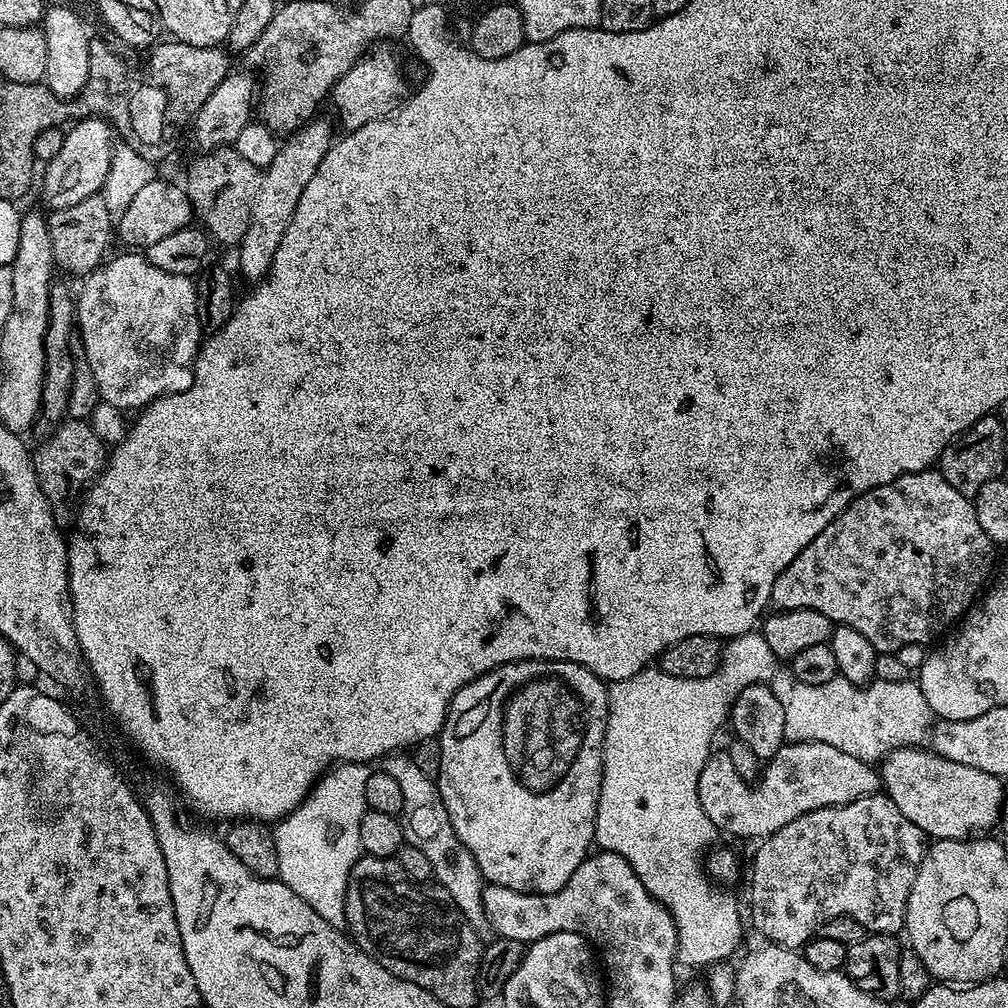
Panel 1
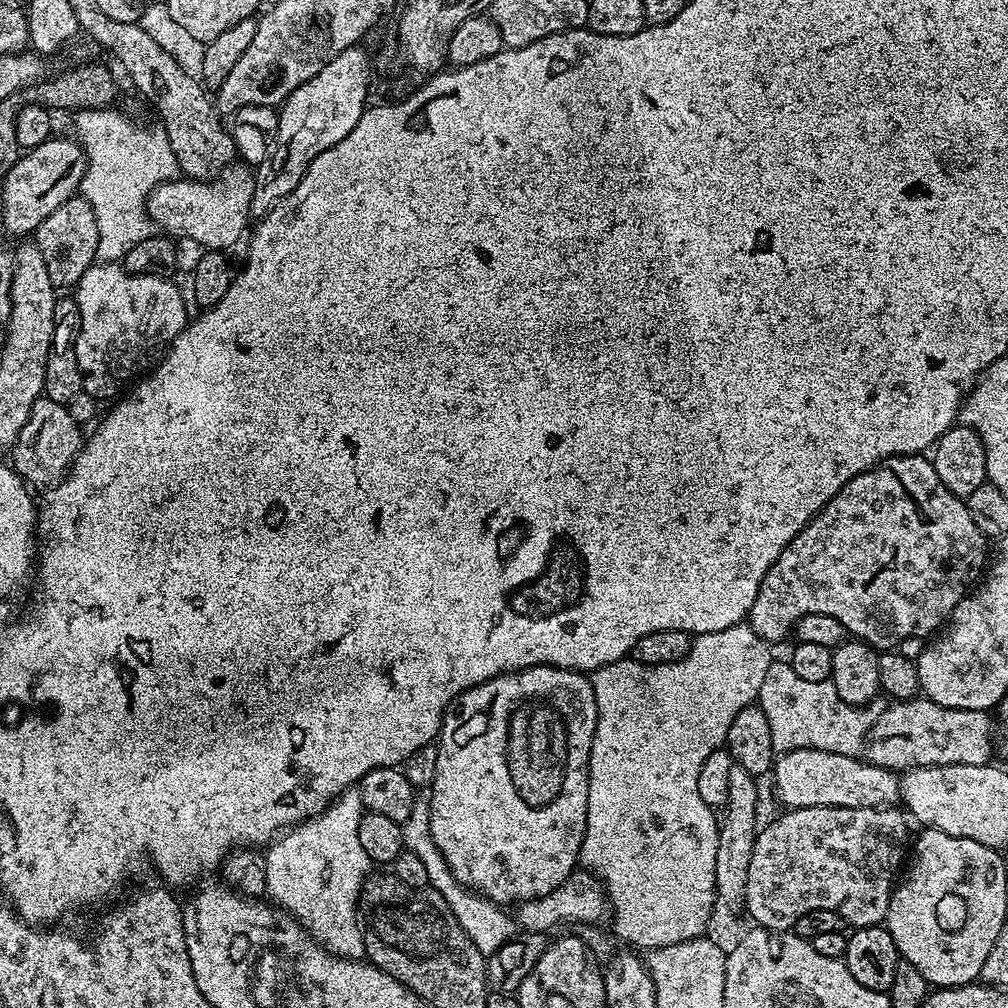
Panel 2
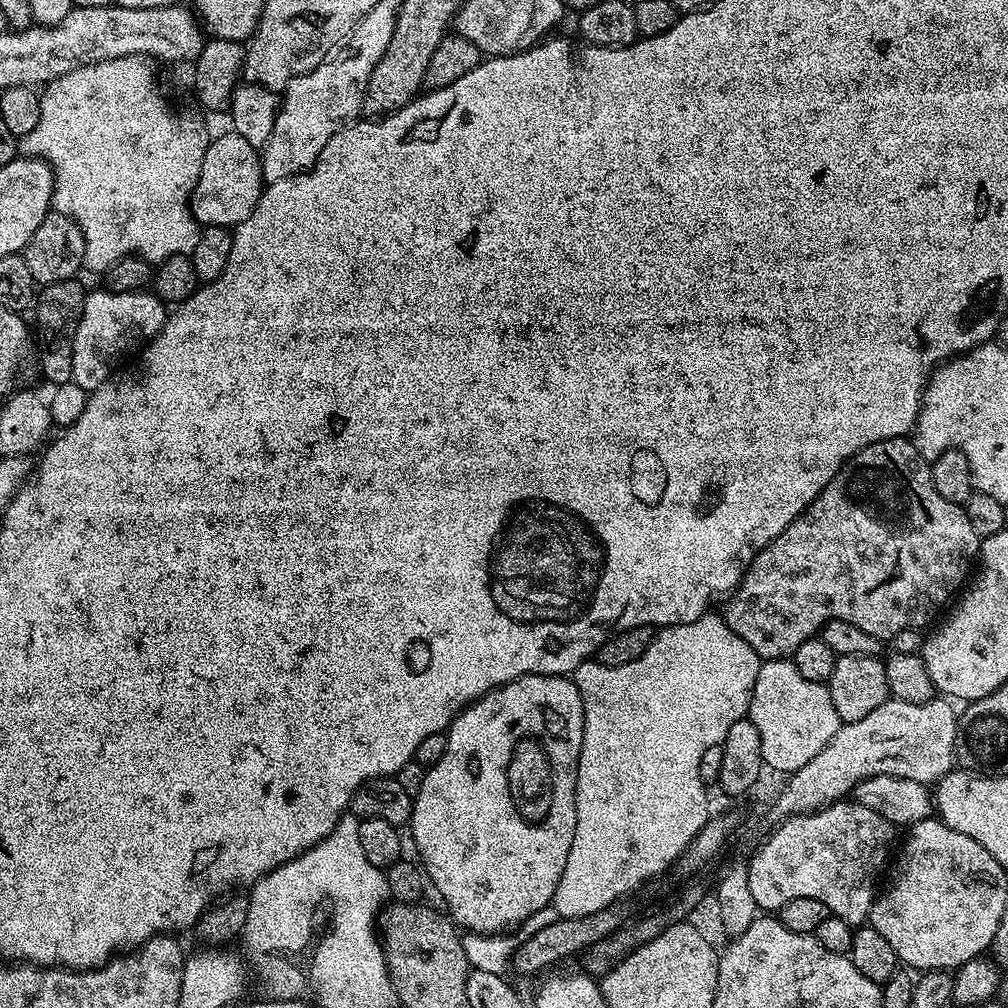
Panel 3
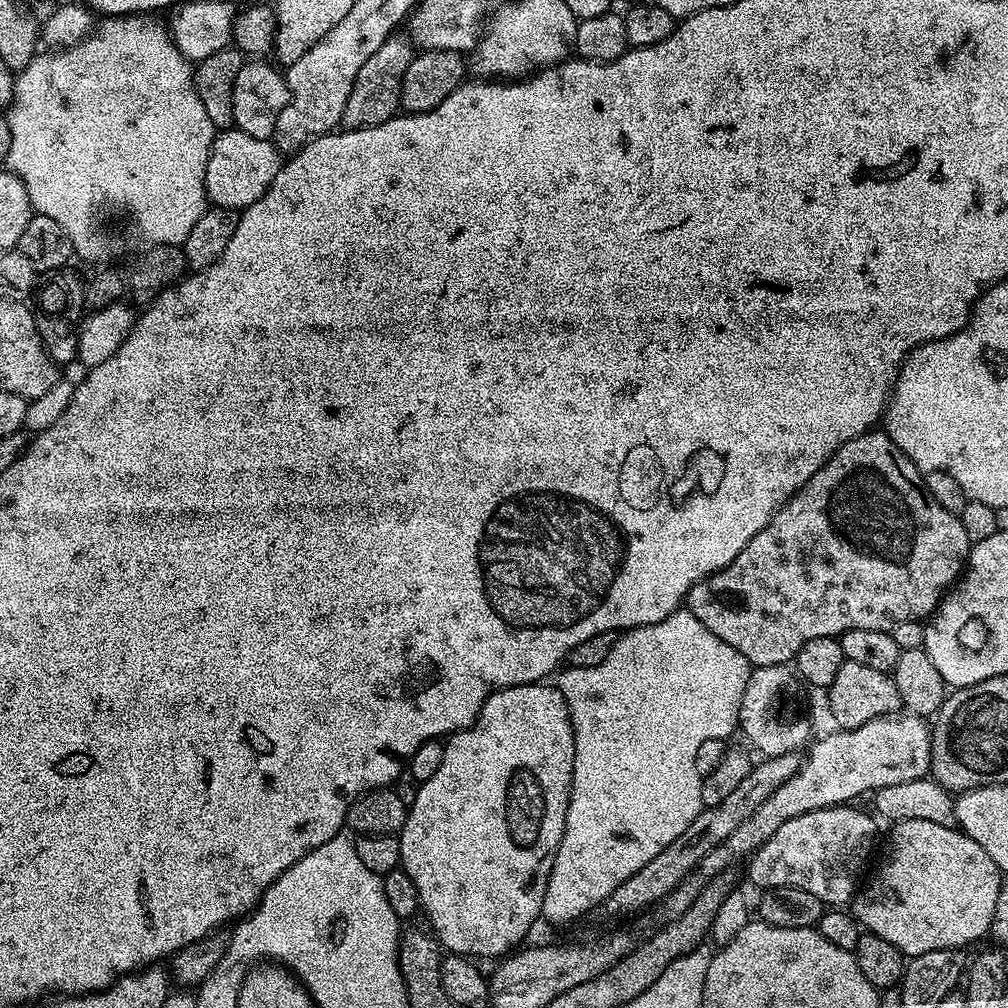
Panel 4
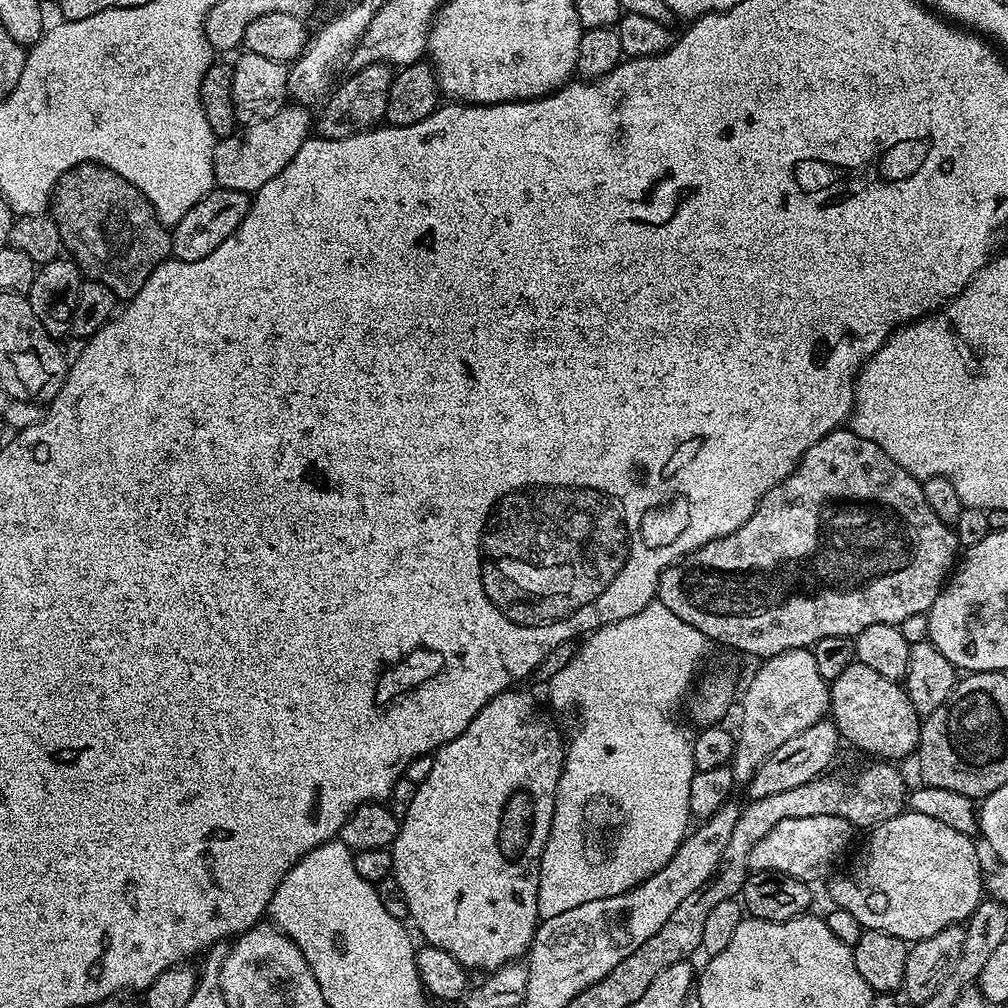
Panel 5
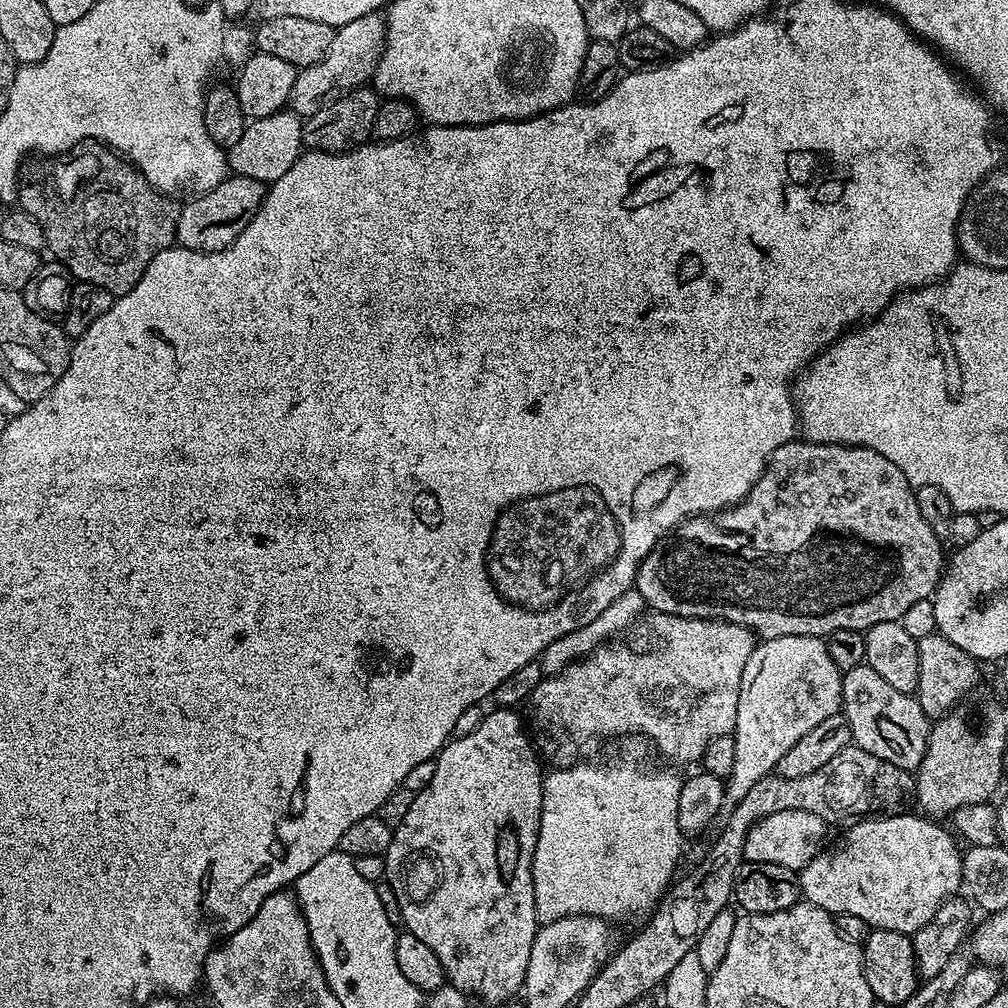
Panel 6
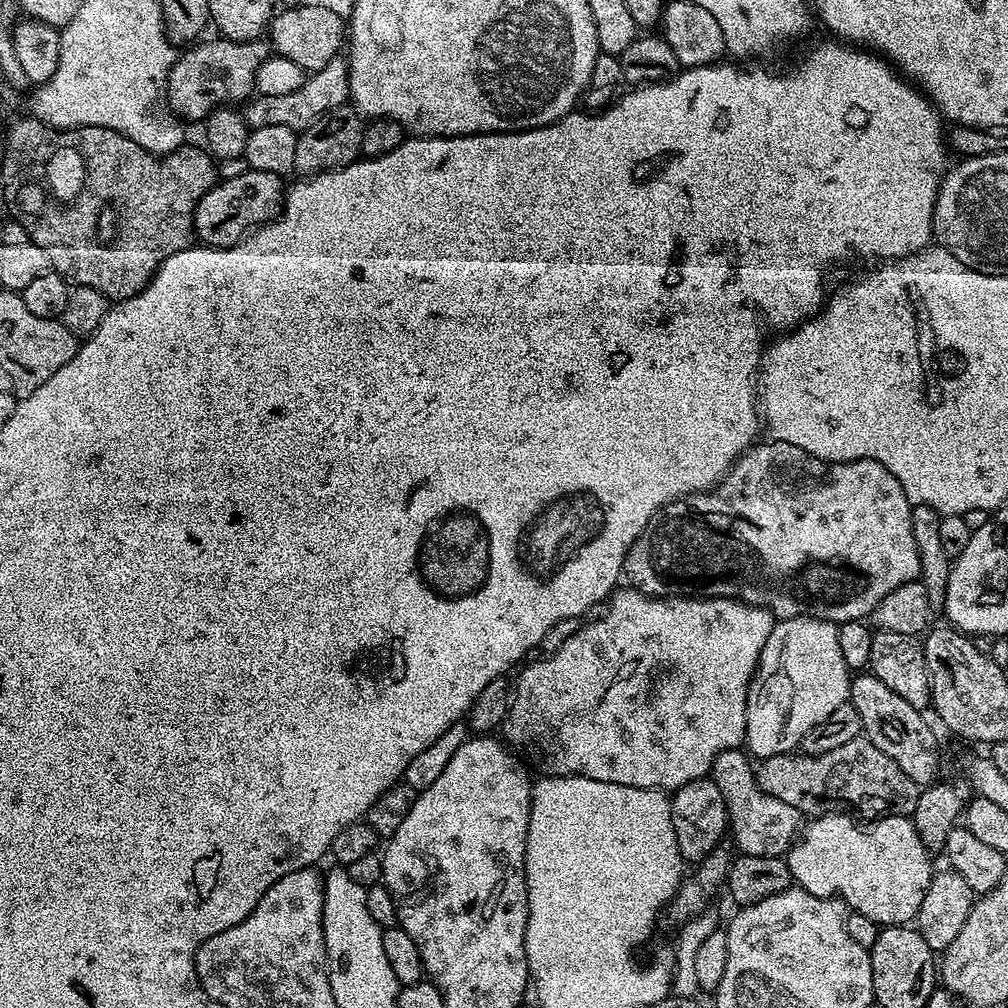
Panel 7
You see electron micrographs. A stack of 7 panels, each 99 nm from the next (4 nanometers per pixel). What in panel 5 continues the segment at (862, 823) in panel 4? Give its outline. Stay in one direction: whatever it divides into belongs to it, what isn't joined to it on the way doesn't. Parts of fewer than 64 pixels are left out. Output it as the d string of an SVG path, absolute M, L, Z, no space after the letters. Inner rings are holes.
M814 814L810 818L786 818L788 824L778 822L780 828L774 826L776 832L770 830L762 842L758 842L760 848L754 846L748 855L748 866L752 872L777 872L786 874L790 878L798 878L815 882L820 880L836 864L836 859L852 844L852 832L854 826L846 822L846 818L838 818L830 814ZM776 856L792 856L788 860L788 868L780 868L780 864L756 864L756 860L776 860Z

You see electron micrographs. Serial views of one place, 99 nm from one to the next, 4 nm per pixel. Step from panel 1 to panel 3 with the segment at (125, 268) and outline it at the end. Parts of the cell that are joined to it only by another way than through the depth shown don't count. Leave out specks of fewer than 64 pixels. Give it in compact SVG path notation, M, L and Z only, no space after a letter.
M89 291L84 297L82 318L74 334L74 366L72 383L91 394L121 367L120 363L160 333L166 319L166 305L151 291Z

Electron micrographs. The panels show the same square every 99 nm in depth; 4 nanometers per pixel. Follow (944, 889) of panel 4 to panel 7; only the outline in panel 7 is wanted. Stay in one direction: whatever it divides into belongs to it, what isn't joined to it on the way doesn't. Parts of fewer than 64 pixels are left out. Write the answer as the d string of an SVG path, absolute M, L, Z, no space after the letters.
M836 810L809 819L803 825L798 839L786 853L788 869L795 887L804 888L815 896L837 897L843 900L851 911L866 914L866 918L881 926L908 926L915 921L922 906L922 898L926 898L926 890L934 875L932 860L928 856L931 856L929 849L924 847L922 838L909 817L882 816L863 820Z

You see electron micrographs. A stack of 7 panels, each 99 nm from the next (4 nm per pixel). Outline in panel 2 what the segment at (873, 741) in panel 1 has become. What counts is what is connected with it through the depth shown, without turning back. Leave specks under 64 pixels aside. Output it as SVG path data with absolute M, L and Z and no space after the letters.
M773 662L770 670L766 670L758 703L770 721L770 740L774 742L777 754L818 750L859 757L865 751L868 734L874 723L871 707L842 702L831 680L805 682L798 678L798 674L794 674L788 662Z

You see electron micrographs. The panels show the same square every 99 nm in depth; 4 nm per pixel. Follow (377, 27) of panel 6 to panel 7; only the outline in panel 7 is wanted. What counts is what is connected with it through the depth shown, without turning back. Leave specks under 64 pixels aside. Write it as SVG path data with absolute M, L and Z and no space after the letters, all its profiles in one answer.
M343 55L336 56L322 70L311 73L291 94L257 95L243 105L244 120L249 129L262 126L286 126L293 130L309 128L322 114L347 105L348 95L348 61Z

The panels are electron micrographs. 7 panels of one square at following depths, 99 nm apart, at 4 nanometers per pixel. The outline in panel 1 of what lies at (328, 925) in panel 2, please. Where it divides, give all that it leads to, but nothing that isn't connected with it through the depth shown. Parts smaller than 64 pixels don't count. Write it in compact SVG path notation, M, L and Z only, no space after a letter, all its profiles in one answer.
M341 762L329 768L316 781L307 800L274 828L280 867L278 879L338 929L345 927L344 895L354 861L352 836L332 836L332 808L352 808L352 780L360 780L360 764Z

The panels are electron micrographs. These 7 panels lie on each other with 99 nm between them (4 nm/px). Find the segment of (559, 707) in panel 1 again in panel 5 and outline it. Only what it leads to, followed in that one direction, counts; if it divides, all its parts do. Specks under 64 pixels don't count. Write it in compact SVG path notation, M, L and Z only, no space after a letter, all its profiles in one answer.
M509 690L500 692L490 702L486 702L486 706L482 706L482 710L478 710L478 714L474 718L474 722L470 722L470 726L466 726L466 730L462 730L462 734L458 734L458 738L454 738L450 742L446 742L442 747L436 749L434 755L431 757L432 765L428 768L428 773L424 776L424 781L419 781L416 793L414 794L414 802L410 802L410 810L400 820L400 833L396 835L396 840L390 849L392 853L392 876L398 882L398 886L402 886L402 894L406 898L406 906L408 907L408 914L411 923L416 923L420 927L420 932L425 936L427 943L433 948L441 948L446 950L446 954L453 956L460 964L472 968L488 968L484 970L495 970L501 968L503 964L511 964L519 961L521 957L527 953L528 949L532 947L532 935L536 932L536 925L538 917L541 915L538 910L538 878L540 877L540 859L542 858L542 850L546 846L546 838L548 831L552 825L552 819L556 813L556 793L560 790L560 775L564 769L564 754L566 751L565 737L560 737L560 732L547 720L546 717L540 713L540 708L536 705L536 700L532 696L527 696L524 692L516 692L520 690Z

